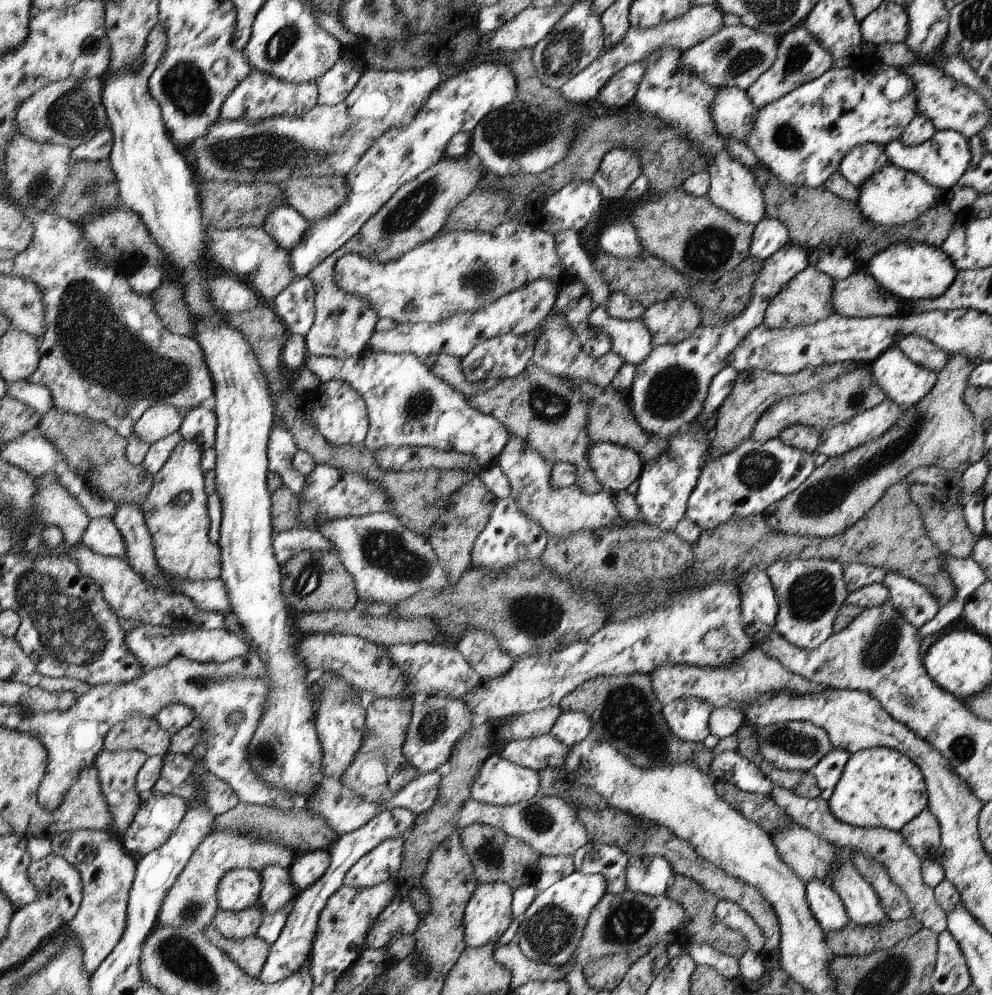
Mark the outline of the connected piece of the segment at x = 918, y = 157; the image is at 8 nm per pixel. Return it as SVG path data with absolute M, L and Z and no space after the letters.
M954 129L937 130L936 134L922 144L909 147L898 139L886 145L888 162L894 163L909 171L914 171L941 189L954 189L960 182L964 173L967 172L972 158L972 150L969 140L959 131Z

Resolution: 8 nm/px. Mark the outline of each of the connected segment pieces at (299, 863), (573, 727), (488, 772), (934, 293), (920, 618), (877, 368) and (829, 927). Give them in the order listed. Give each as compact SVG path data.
M315 850L295 856L288 868L291 871L292 886L301 893L310 888L330 868L332 854L330 850Z
M568 710L561 714L549 733L566 746L574 746L588 737L591 730L592 722L586 712Z
M500 755L488 756L470 788L471 798L486 804L506 806L528 800L540 788L535 770L518 766Z
M917 242L889 246L888 250L872 258L864 272L872 275L886 290L904 303L942 297L951 288L958 274L951 255L941 247Z
M888 571L883 582L889 590L888 606L895 607L903 618L919 629L930 622L941 607L926 586Z
M899 347L888 349L868 366L885 396L904 411L918 405L938 380L938 374L912 362Z
M812 880L806 884L807 902L816 922L825 932L843 929L850 916L840 894L828 883Z

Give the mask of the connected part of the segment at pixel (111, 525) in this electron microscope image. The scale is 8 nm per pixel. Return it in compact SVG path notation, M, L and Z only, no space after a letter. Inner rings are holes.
M94 516L84 529L82 543L90 550L107 557L126 556L123 535L112 519Z

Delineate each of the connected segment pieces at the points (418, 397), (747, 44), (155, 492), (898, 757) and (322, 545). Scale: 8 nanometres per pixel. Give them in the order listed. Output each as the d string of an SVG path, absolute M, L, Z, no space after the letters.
M366 348L358 356L346 360L307 354L303 366L311 370L322 383L346 382L363 396L370 419L370 432L367 433L367 438L362 444L373 453L387 447L432 447L442 452L454 451L470 458L476 458L480 466L487 469L498 465L500 454L511 438L500 419L482 414L480 410L472 407L466 397L447 384L440 376L432 374L426 361L415 354L371 353Z
M739 23L736 26L724 26L714 37L699 42L691 49L683 51L683 67L696 73L704 82L714 88L738 87L743 91L754 85L778 58L780 38L765 32L755 31Z
M184 439L178 442L166 464L153 476L149 495L141 506L159 567L176 579L211 581L220 579L222 574L221 548L210 537L211 519L202 458L202 448L197 443Z
M874 747L859 750L858 753L849 756L828 804L831 813L850 826L864 827L865 829L882 827L889 831L901 832L927 808L930 804L930 794L923 771L915 762L912 762L911 758L908 758L908 755L888 747Z
M296 527L274 533L274 551L280 566L286 564L297 552L304 550L333 550L330 541L318 530Z

